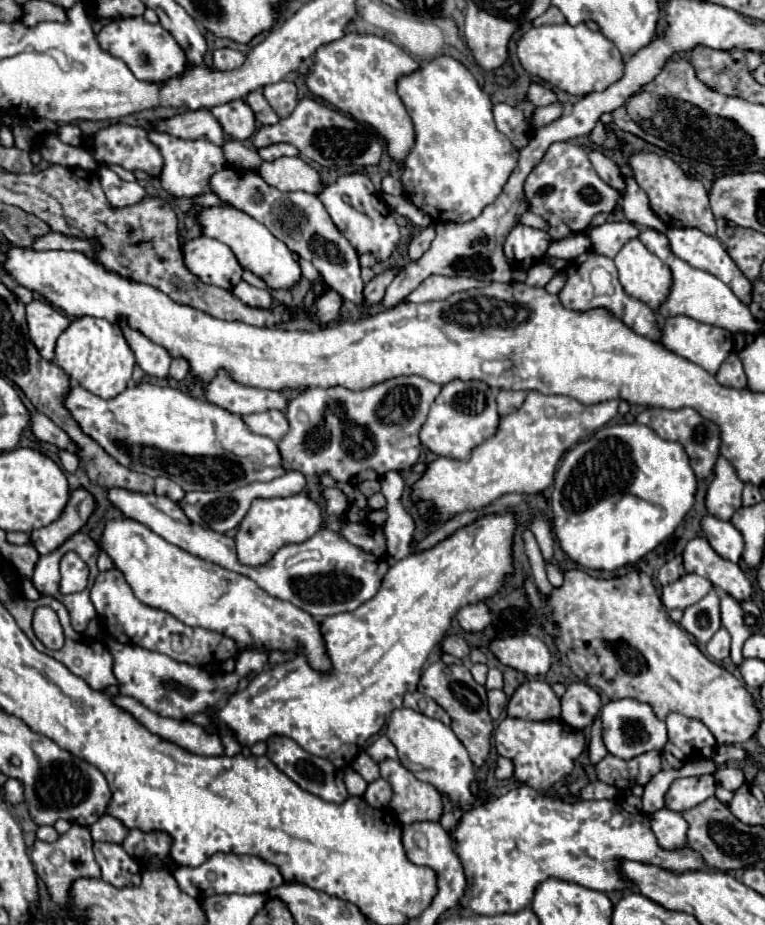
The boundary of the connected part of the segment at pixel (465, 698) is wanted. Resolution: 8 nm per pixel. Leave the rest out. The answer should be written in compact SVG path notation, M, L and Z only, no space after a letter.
M441 661L429 665L419 681L419 691L431 697L437 705L441 705L451 717L451 729L455 731L457 739L465 745L471 761L475 767L483 767L489 751L491 751L491 733L493 733L493 719L487 711L487 691L481 687L471 671L465 665L445 665Z

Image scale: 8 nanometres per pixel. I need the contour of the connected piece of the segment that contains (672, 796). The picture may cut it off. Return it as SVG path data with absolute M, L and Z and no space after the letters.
M713 775L701 777L683 777L675 779L665 793L665 807L677 813L683 813L705 799L713 797L715 793L715 779Z

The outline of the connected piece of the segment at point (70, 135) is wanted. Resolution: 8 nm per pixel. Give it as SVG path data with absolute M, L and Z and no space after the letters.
M59 125L59 129L53 133L57 135L63 143L69 143L69 145L81 145L81 131L77 125Z

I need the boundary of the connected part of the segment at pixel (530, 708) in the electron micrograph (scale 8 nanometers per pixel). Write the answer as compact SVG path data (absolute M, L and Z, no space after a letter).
M527 681L513 693L507 715L527 721L557 721L561 717L561 705L551 685L545 681Z

